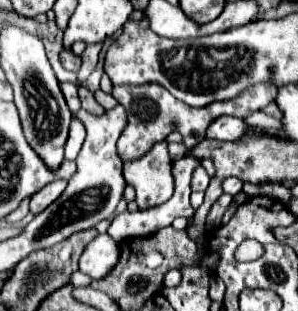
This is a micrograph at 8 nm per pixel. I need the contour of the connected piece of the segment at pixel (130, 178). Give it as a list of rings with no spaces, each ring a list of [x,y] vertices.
[[[155,143],[139,159],[123,163],[123,177],[127,185],[135,187],[135,201],[139,209],[157,207],[173,195],[175,181],[171,173],[173,161],[167,151],[167,143]]]

